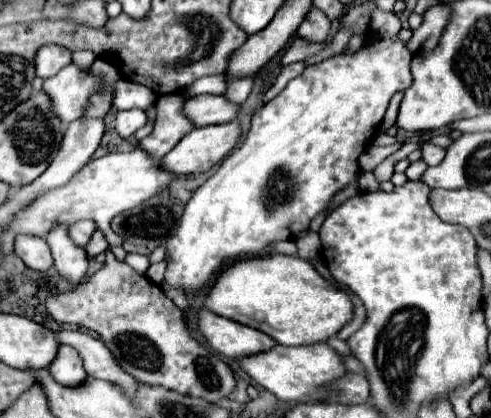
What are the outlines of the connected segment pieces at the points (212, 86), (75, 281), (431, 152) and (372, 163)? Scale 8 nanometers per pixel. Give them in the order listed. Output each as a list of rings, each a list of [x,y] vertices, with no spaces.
[[[205,76],[205,78],[199,78],[199,80],[191,82],[187,88],[183,88],[181,94],[185,98],[191,98],[191,96],[197,96],[197,94],[205,94],[205,92],[223,94],[225,90],[227,90],[227,84],[225,84],[223,76]]]
[[[59,226],[53,232],[49,232],[45,236],[53,260],[55,260],[55,270],[59,272],[61,278],[65,278],[71,288],[77,288],[83,278],[87,276],[87,268],[89,268],[89,260],[87,260],[87,252],[77,248],[71,238],[67,236],[67,228]]]
[[[423,144],[421,154],[423,154],[423,162],[427,166],[437,166],[445,158],[445,150],[439,146],[433,146],[433,144]]]
[[[395,144],[395,146],[389,146],[389,148],[383,148],[383,146],[369,146],[361,156],[359,156],[359,168],[361,170],[373,170],[379,162],[383,162],[389,154],[393,154],[395,150],[399,150],[401,144]]]

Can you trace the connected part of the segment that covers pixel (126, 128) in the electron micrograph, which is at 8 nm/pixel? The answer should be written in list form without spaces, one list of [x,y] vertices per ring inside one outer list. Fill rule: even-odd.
[[[125,110],[117,114],[117,132],[121,138],[133,136],[147,122],[147,114],[143,110]]]

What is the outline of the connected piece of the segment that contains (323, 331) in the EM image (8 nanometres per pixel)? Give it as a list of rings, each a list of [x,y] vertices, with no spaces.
[[[267,254],[233,262],[209,288],[205,306],[219,316],[265,332],[281,346],[325,342],[351,320],[353,312],[347,294],[335,290],[307,260],[285,254]]]

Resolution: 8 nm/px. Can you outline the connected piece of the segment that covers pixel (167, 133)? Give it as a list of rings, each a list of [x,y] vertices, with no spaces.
[[[181,94],[159,96],[155,102],[155,130],[139,142],[139,146],[155,160],[161,160],[187,132],[193,130],[193,124],[181,112],[183,102],[185,98]]]

